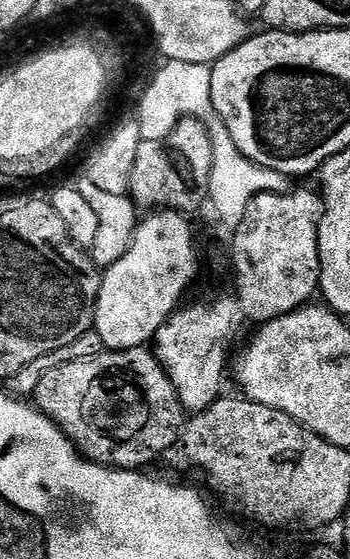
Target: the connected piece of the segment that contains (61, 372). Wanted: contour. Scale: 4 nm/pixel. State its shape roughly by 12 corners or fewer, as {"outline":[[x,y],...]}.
{"outline":[[149,346],[60,365],[32,403],[101,467],[149,468],[188,418]]}

